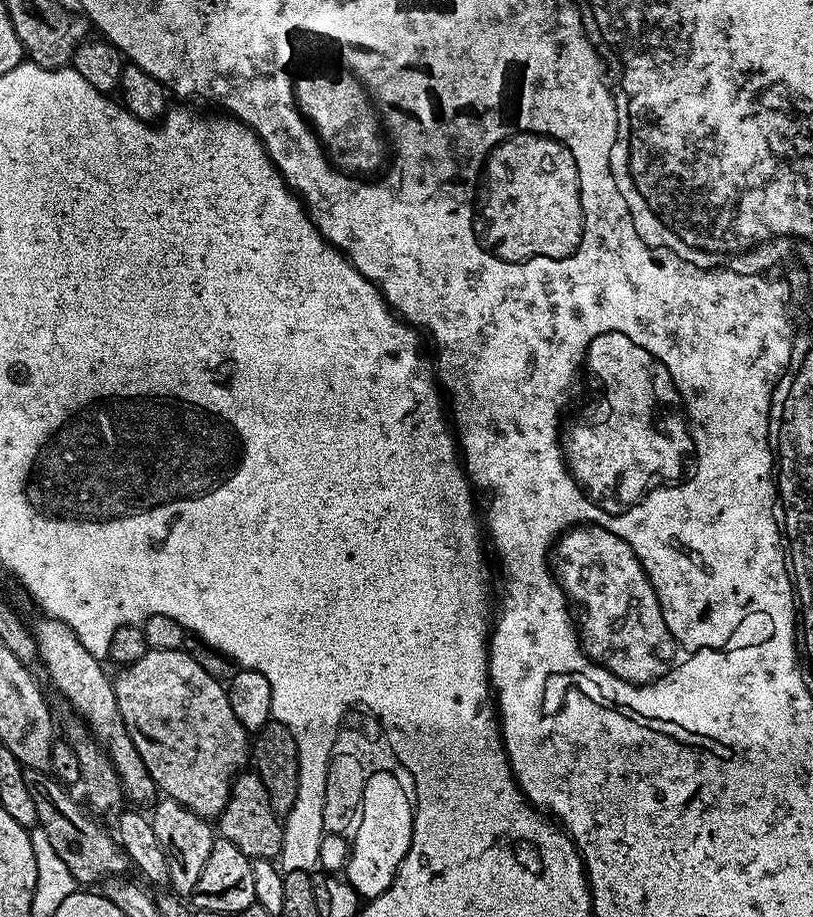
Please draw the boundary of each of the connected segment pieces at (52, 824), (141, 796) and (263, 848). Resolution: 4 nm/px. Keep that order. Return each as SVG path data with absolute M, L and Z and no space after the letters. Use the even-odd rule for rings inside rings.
M52 782L44 793L41 791L36 797L40 815L39 827L44 829L46 838L50 838L58 858L66 862L70 874L74 874L77 885L80 886L96 886L109 878L123 877L126 873L124 871L129 871L130 861L115 835L109 829L107 832L106 829L99 828L86 813L80 812L79 806L72 801L68 792L71 791Z
M40 618L36 628L34 624L34 635L40 647L40 658L46 669L47 679L52 679L53 686L80 711L79 719L88 725L96 740L106 746L108 757L123 784L123 795L129 801L137 800L140 804L147 800L155 801L158 796L156 783L147 772L146 764L124 729L116 705L113 681L104 673L104 668L100 665L103 663L97 656L90 654L86 646L82 646L80 639L61 620Z
M254 770L241 771L233 779L228 801L220 811L218 823L220 823L220 828L218 824L219 835L225 840L234 842L234 846L238 846L238 850L242 850L242 854L246 854L249 860L275 861L279 857L282 850L284 826L281 817L274 810L274 806L270 806L270 794L266 794L266 786L262 786L262 778Z

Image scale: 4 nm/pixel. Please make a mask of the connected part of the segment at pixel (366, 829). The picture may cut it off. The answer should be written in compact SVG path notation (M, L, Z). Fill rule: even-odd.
M388 768L374 770L365 787L364 817L357 821L353 831L352 850L346 866L346 880L366 900L381 896L396 877L397 870L413 838L414 804L401 780Z

